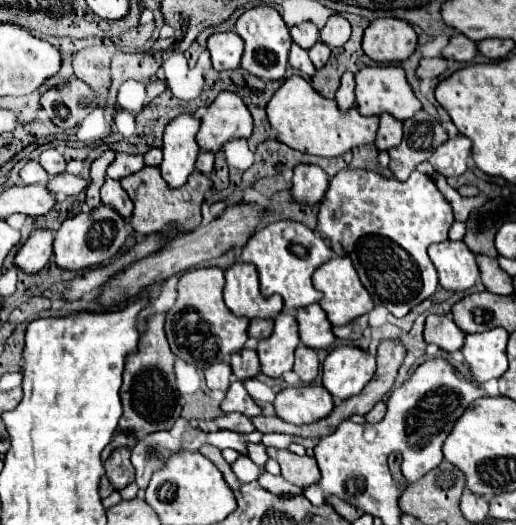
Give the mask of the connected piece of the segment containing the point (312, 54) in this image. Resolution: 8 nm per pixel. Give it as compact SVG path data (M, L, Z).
M317 42L317 44L309 50L309 58L311 58L311 62L313 62L313 66L315 66L317 70L327 64L329 54L331 54L331 50L329 50L329 46L325 46L323 42Z

